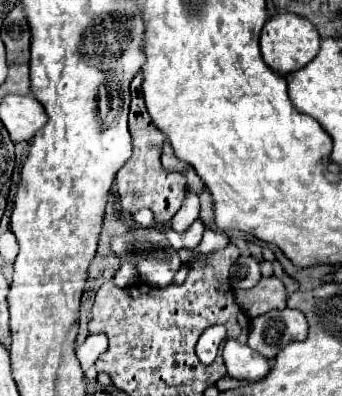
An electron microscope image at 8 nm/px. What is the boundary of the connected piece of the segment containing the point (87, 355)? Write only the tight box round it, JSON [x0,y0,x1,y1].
[75,333,107,371]

